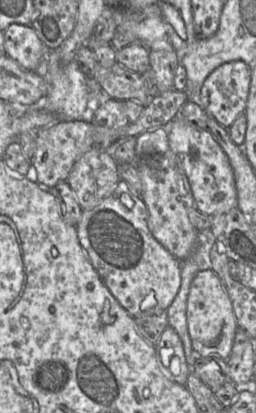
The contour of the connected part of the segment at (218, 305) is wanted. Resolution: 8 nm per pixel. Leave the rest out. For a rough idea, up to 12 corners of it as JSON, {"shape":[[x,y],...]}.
{"shape":[[213,270],[193,279],[187,323],[197,356],[228,359],[238,330]]}

